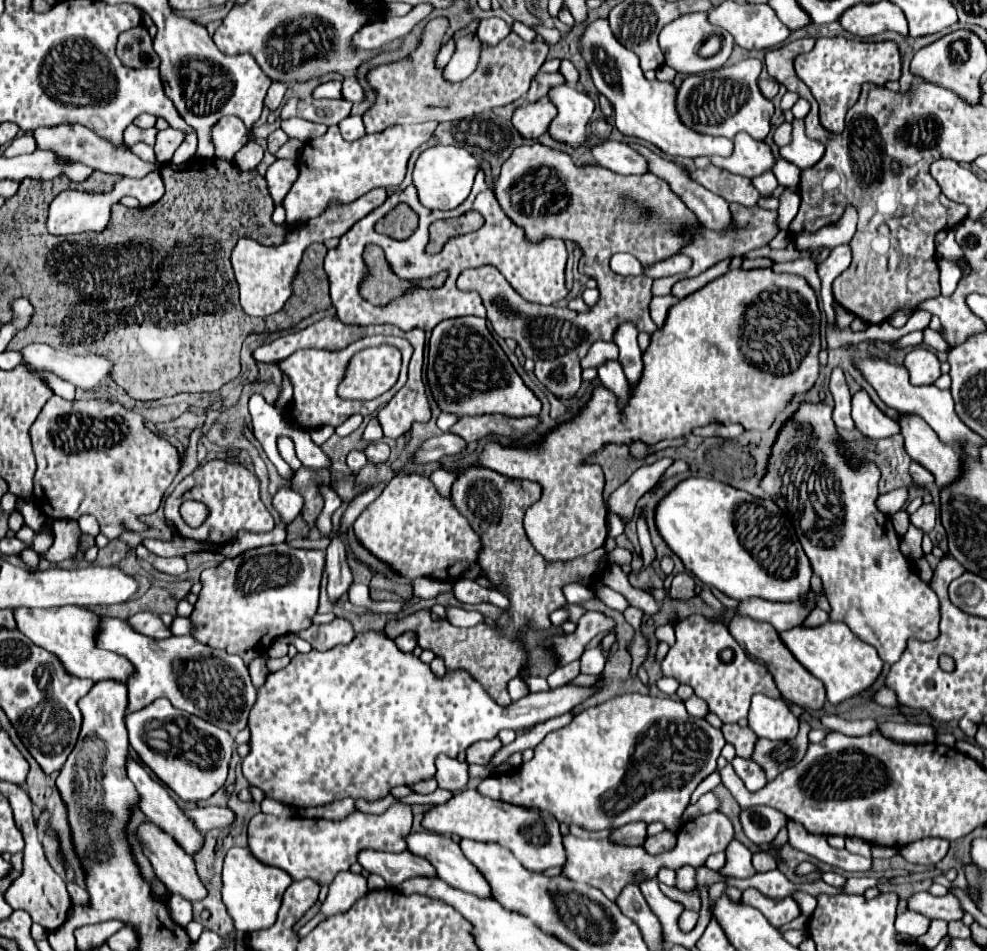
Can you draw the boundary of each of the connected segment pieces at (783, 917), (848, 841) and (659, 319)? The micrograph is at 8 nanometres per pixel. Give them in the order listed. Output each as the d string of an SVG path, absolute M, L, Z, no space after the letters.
M747 889L743 891L743 903L747 905L753 905L757 907L767 919L769 923L773 923L775 927L781 927L781 925L787 925L791 923L795 917L801 915L799 911L799 905L791 899L791 897L785 897L785 899L769 899L765 897L763 893L759 893L757 889Z
M849 837L845 839L845 849L851 853L863 855L863 857L871 858L871 844L858 837Z
M665 295L665 297L653 297L651 301L651 317L653 321L663 327L665 323L665 317L667 317L667 311L677 303L679 299L675 295Z

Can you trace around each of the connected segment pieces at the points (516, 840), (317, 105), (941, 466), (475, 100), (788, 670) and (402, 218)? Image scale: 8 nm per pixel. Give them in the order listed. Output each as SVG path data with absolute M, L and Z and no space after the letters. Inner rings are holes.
M465 789L455 793L447 803L433 805L421 825L427 831L441 835L459 835L485 843L499 843L513 851L513 855L525 865L525 869L543 873L551 867L561 867L565 863L565 849L561 843L559 823L551 813L541 813L537 809L525 809L517 805L509 805L497 799L489 799L481 795L477 789Z
M289 99L281 109L281 119L287 117L303 117L313 123L337 125L341 119L349 117L351 103L345 99Z
M901 413L897 423L905 439L905 451L913 461L921 463L935 475L935 483L939 487L953 483L961 475L963 461L959 453L941 443L937 433L921 417Z
M437 17L427 23L421 47L399 63L381 65L369 73L369 83L377 91L377 103L363 115L367 133L385 131L389 125L423 123L423 121L453 121L491 111L495 107L509 105L521 99L529 91L531 79L539 73L547 59L549 45L541 39L523 41L517 33L509 33L499 45L483 45L479 69L461 83L449 83L435 67L435 55L439 53L441 39L447 31L447 19ZM485 71L491 71L489 75Z
M735 615L729 623L727 623L727 629L729 633L733 635L733 639L753 657L753 659L759 659L767 669L769 673L773 675L775 679L775 685L777 689L781 691L781 697L785 701L791 701L795 705L801 705L803 709L821 709L823 703L825 703L825 687L823 683L813 677L805 667L801 667L801 663L791 655L791 651L783 645L783 641L779 639L779 633L771 627L771 625L765 625L765 623L759 623L759 621L753 621L749 617L741 617L741 615Z
M399 203L375 225L375 231L391 235L395 239L403 239L409 237L415 231L415 227L417 227L417 213L409 205Z

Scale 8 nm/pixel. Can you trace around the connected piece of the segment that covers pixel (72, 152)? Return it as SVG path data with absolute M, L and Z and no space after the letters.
M57 125L57 127L39 127L35 131L35 139L37 139L37 147L39 149L51 149L55 151L59 157L65 157L69 161L77 161L83 165L89 165L97 171L103 173L115 173L115 175L125 175L125 177L145 177L151 171L157 171L157 165L149 165L147 161L141 161L139 157L135 157L129 147L125 145L113 145L111 141L105 141L103 137L97 137L91 129L83 127L83 125Z

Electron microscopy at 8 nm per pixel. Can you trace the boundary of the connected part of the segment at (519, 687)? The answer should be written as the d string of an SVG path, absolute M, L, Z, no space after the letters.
M519 676L508 682L507 690L512 701L517 701L529 693L527 685L525 685L522 677Z

